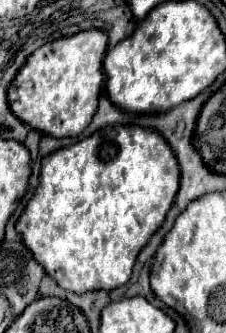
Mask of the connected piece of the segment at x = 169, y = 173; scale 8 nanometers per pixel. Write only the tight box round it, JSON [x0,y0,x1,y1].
[16,126,180,294]

